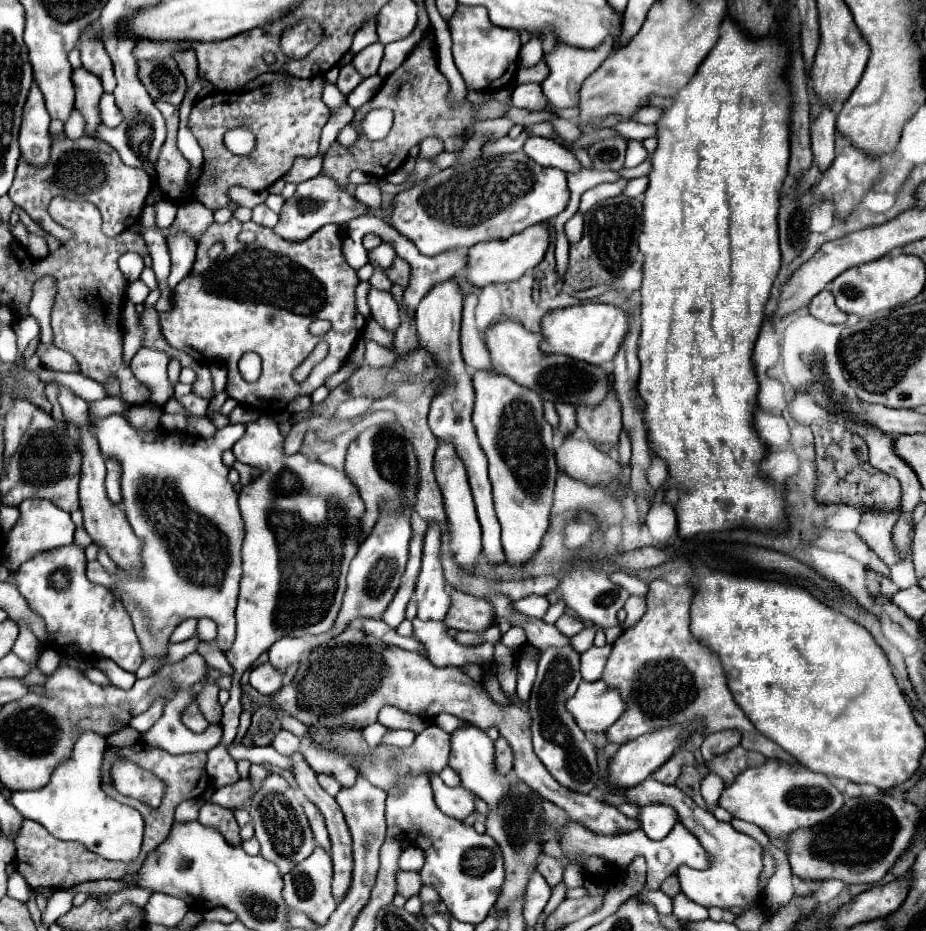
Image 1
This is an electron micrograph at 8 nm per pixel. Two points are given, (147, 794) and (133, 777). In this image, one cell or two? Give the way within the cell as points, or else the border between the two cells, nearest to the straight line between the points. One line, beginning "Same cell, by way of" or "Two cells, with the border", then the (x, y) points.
Same cell, by way of (139, 786)

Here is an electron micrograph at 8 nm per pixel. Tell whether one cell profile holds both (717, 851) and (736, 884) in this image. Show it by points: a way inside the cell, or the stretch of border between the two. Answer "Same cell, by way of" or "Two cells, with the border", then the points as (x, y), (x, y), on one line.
Same cell, by way of (724, 871)

